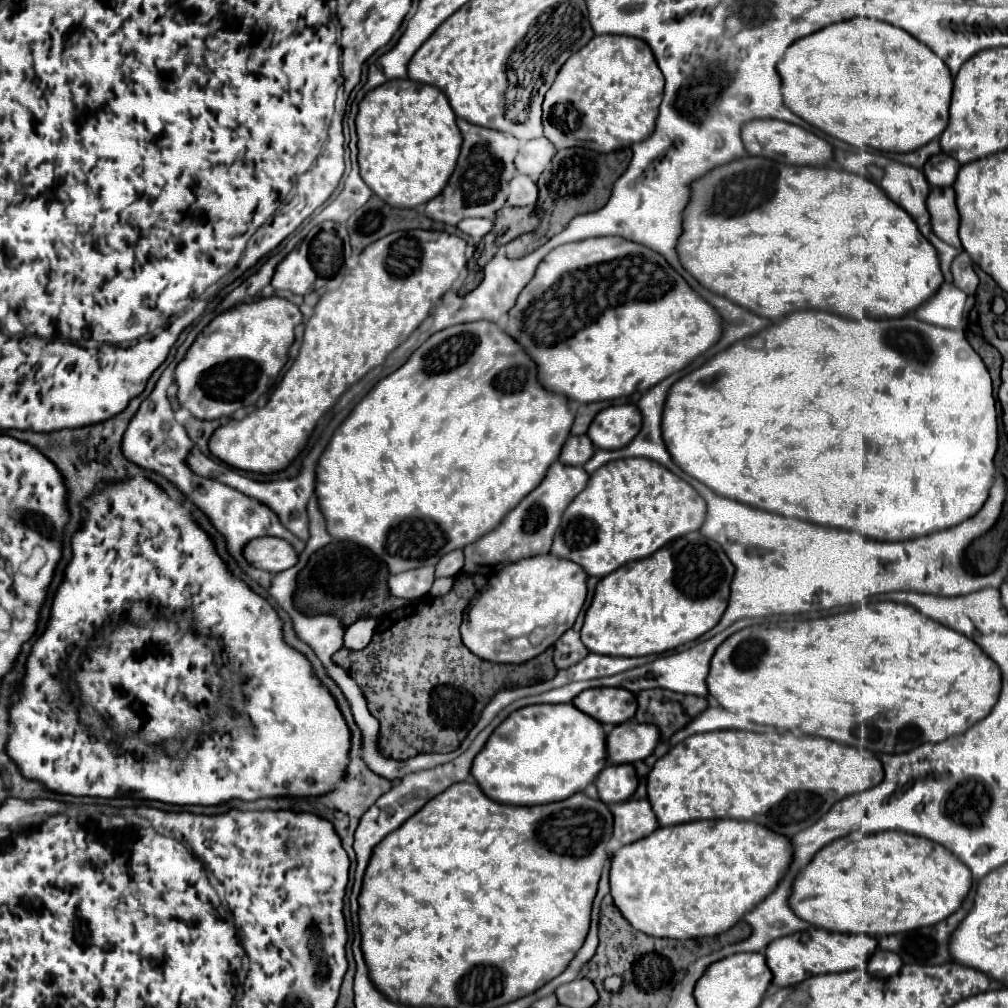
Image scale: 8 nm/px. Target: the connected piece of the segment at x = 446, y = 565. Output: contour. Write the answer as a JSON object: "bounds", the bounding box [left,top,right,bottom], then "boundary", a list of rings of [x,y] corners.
{"bounds":[436,549,464,577],"boundary":[[[462,549],[450,551],[450,553],[446,553],[438,561],[438,565],[436,565],[436,577],[454,577],[458,571],[462,571],[462,567],[464,567]]]}

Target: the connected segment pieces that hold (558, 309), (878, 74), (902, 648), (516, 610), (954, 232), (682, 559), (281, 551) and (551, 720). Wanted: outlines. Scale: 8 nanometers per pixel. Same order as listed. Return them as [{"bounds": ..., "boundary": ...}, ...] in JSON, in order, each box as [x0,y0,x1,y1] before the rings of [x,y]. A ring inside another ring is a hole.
[{"bounds":[506,237,722,403],"boundary":[[[592,237],[592,239],[560,245],[560,247],[552,249],[542,259],[542,263],[536,269],[534,279],[524,287],[524,291],[520,293],[516,305],[508,313],[506,333],[512,335],[534,357],[536,365],[538,365],[538,379],[546,389],[556,391],[560,395],[566,395],[572,401],[592,403],[592,401],[618,399],[618,397],[632,395],[632,393],[646,393],[650,387],[654,387],[656,383],[660,383],[668,375],[684,369],[698,355],[706,353],[714,343],[720,341],[720,337],[722,337],[722,317],[718,315],[718,311],[708,301],[704,301],[686,283],[686,279],[680,273],[676,273],[670,267],[670,263],[666,263],[666,259],[662,259],[662,255],[658,255],[656,251],[650,251],[650,247],[642,247],[640,243],[630,243],[630,241],[622,239],[622,237]]]},{"bounds":[778,17,952,153],"boundary":[[[856,17],[852,21],[840,21],[836,25],[828,25],[828,27],[820,29],[820,31],[808,35],[808,37],[802,37],[802,39],[798,39],[796,43],[792,43],[786,49],[786,53],[782,55],[782,59],[778,63],[778,73],[782,77],[782,93],[784,93],[786,107],[792,113],[802,117],[806,123],[818,127],[826,135],[832,135],[832,137],[836,137],[840,141],[846,141],[846,143],[862,147],[862,149],[864,147],[872,147],[872,149],[888,151],[888,153],[910,153],[910,151],[916,151],[916,149],[924,147],[932,139],[938,139],[942,135],[942,131],[946,129],[946,125],[948,125],[948,109],[950,109],[950,99],[952,99],[952,75],[950,75],[950,69],[922,41],[914,39],[904,29],[898,29],[898,27],[894,27],[890,23],[884,23],[884,21]]]},{"bounds":[708,601,1002,753],"boundary":[[[886,601],[886,603],[876,603],[874,611],[868,605],[862,605],[854,611],[830,615],[830,617],[820,617],[820,619],[810,619],[810,621],[784,621],[784,623],[774,623],[774,625],[752,625],[746,627],[732,637],[728,637],[718,651],[712,657],[710,663],[710,675],[708,675],[708,691],[710,697],[714,697],[724,709],[730,713],[736,713],[744,719],[750,719],[756,724],[770,725],[782,731],[792,731],[792,733],[802,733],[802,735],[816,735],[824,739],[832,739],[838,743],[862,747],[874,753],[906,753],[912,751],[914,747],[920,747],[922,743],[940,743],[950,737],[966,733],[974,723],[984,719],[992,707],[996,705],[1002,689],[1002,673],[1000,667],[968,637],[960,635],[958,631],[928,619],[920,611],[916,611],[910,605]]]},{"bounds":[462,555,586,663],"boundary":[[[536,555],[534,559],[522,559],[510,567],[494,573],[486,587],[480,592],[472,609],[468,609],[468,621],[462,621],[462,643],[478,657],[494,663],[522,663],[538,657],[550,645],[554,645],[560,635],[564,635],[576,621],[584,601],[586,601],[586,571],[568,559],[554,555]]]},{"bounds":[926,187,962,249],"boundary":[[[932,187],[926,205],[928,205],[930,217],[932,217],[934,233],[948,245],[962,249],[960,237],[958,237],[960,215],[956,209],[954,189],[952,187]]]},{"bounds":[582,531,734,657],"boundary":[[[698,531],[674,539],[662,549],[658,549],[654,555],[642,561],[626,563],[598,583],[592,605],[586,611],[582,643],[592,653],[620,657],[640,657],[676,649],[688,641],[698,639],[720,621],[722,613],[728,607],[732,577],[734,565],[730,563],[730,559],[716,541],[704,537]]]},{"bounds":[244,537,298,573],"boundary":[[[262,537],[254,539],[246,545],[244,557],[258,569],[264,569],[268,573],[280,573],[284,569],[290,569],[298,563],[298,553],[290,543],[278,537]]]},{"bounds":[472,703,606,805],"boundary":[[[572,703],[560,705],[530,705],[508,715],[508,719],[496,727],[490,735],[486,747],[476,755],[472,765],[472,775],[482,791],[508,805],[544,805],[552,801],[562,801],[578,791],[584,791],[596,781],[598,773],[606,765],[606,733],[600,721],[584,715]]]}]

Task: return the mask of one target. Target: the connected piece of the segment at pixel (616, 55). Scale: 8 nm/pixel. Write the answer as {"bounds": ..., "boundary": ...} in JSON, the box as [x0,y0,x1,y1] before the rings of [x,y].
{"bounds":[542,35,664,153],"boundary":[[[596,35],[582,51],[576,51],[558,71],[556,81],[548,89],[542,109],[542,123],[544,123],[544,137],[548,137],[556,149],[564,147],[590,147],[598,153],[610,153],[632,143],[646,139],[656,125],[658,107],[662,101],[664,89],[664,75],[656,65],[654,53],[638,37],[628,35]]]}

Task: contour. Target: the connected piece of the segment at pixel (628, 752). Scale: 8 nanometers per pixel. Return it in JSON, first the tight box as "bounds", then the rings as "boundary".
{"bounds":[608,721,658,763],"boundary":[[[626,721],[622,725],[616,725],[610,735],[608,735],[608,761],[610,763],[634,763],[642,761],[648,755],[654,753],[658,745],[658,727],[650,727],[648,723],[638,723],[638,721]]]}

